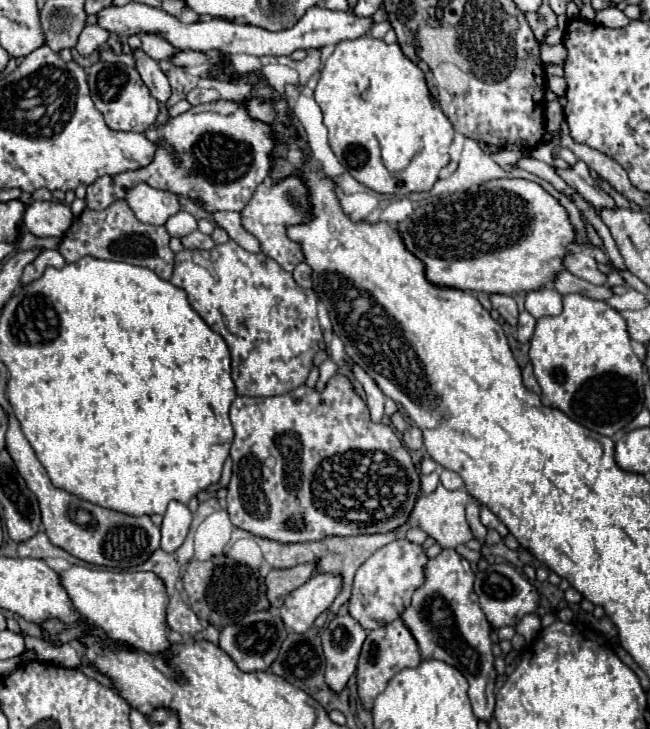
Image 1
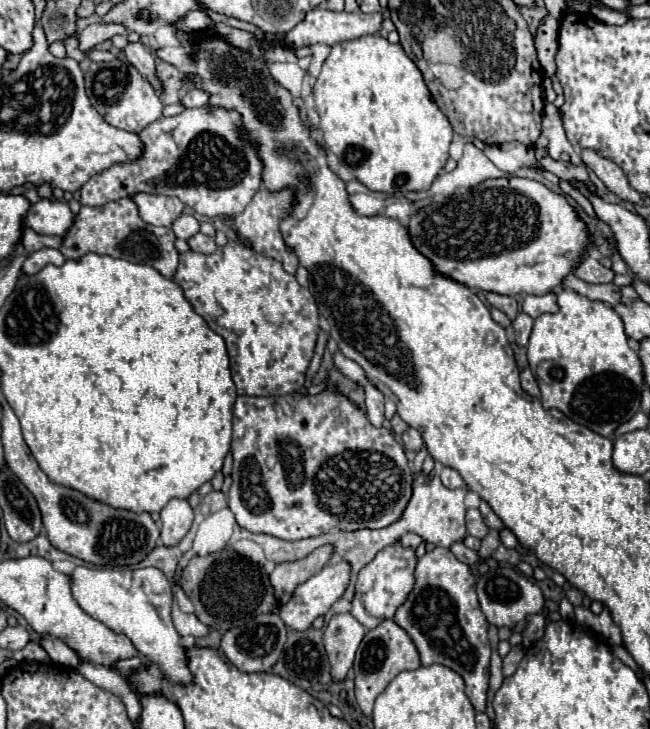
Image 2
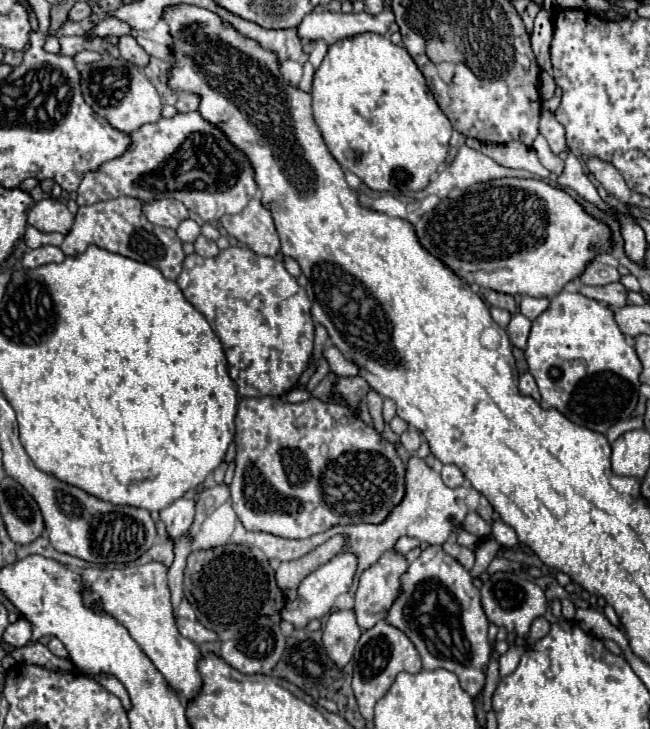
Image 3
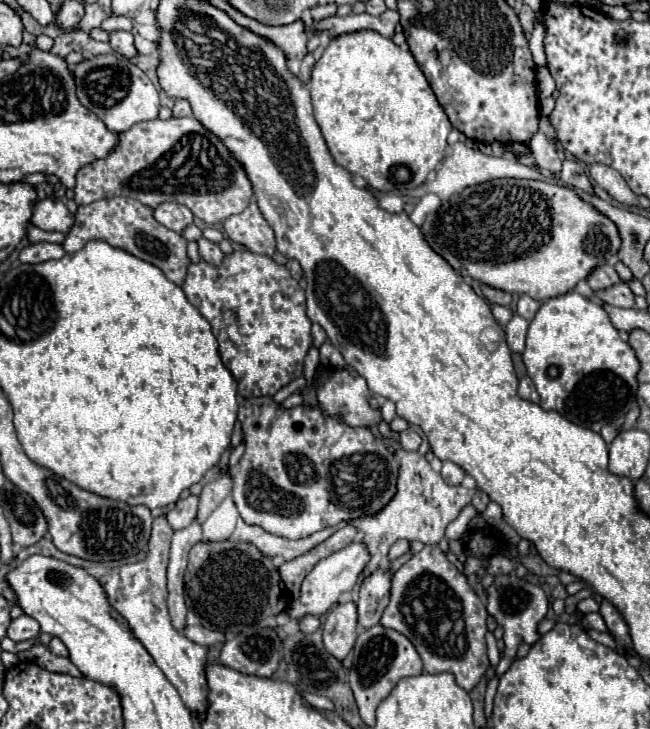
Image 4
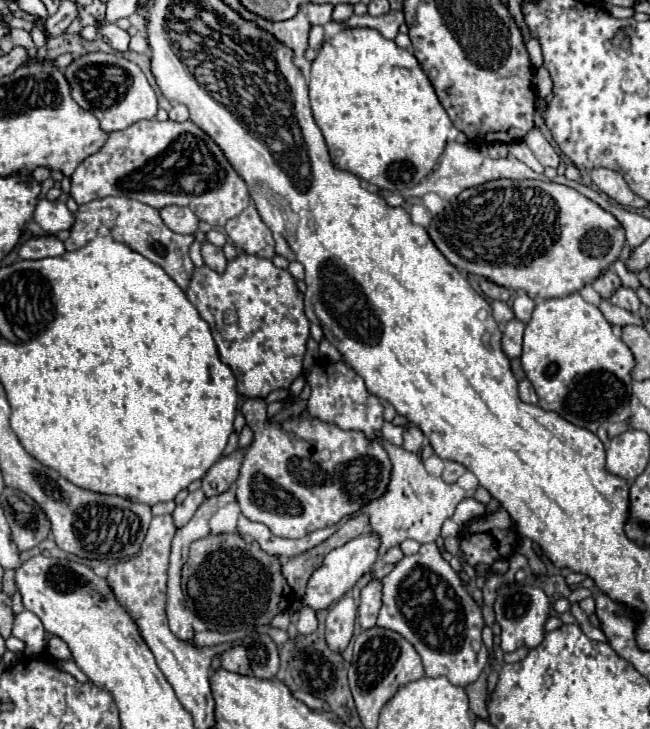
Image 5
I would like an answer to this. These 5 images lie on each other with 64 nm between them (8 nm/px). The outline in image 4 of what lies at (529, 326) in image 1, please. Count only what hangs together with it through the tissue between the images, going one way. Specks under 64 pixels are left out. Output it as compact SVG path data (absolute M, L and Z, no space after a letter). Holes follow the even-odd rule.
M514 314L514 318L504 328L506 342L512 352L524 352L526 344L526 332L528 332L528 320L524 320L520 314Z

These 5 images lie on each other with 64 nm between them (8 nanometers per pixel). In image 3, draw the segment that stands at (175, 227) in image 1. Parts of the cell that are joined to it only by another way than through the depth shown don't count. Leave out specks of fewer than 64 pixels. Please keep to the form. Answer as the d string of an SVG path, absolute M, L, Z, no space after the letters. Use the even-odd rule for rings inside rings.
M186 218L186 220L180 222L176 234L178 234L178 238L180 238L182 242L192 242L192 240L196 240L196 236L200 234L200 226L198 226L192 218Z

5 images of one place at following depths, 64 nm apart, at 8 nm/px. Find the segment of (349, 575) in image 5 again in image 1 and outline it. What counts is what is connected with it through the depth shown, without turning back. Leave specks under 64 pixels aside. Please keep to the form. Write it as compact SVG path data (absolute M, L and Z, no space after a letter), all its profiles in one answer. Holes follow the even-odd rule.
M316 574L306 584L286 596L280 616L284 626L294 632L306 632L314 626L314 620L330 608L336 594L342 588L342 580L332 574Z

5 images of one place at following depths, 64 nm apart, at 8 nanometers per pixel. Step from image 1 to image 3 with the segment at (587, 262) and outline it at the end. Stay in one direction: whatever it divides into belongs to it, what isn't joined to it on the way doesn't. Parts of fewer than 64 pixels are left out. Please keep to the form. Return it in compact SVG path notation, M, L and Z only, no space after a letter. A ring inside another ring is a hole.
M592 260L586 266L586 270L582 272L580 282L588 284L588 286L604 286L604 284L610 284L610 282L618 282L618 278L620 278L620 274L618 274L616 268L600 264L598 260Z

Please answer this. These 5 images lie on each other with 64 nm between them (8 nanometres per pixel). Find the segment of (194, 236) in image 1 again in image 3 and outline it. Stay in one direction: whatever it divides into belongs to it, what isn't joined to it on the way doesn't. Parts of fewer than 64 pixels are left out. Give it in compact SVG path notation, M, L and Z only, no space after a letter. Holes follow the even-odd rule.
M200 234L200 236L196 238L196 242L194 242L194 252L200 254L200 256L208 256L208 258L212 258L212 256L218 254L218 246L216 246L216 242L206 240L206 238Z

